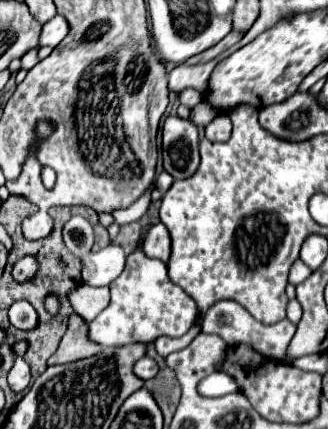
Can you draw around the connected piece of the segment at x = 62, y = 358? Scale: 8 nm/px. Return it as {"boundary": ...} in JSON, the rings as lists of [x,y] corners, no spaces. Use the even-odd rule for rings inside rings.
{"boundary":[[[72,313],[68,319],[68,329],[60,341],[60,347],[48,359],[48,365],[72,363],[98,353],[100,353],[100,345],[92,345],[92,341],[88,341],[88,325],[84,325],[84,321],[80,321],[80,317]]]}

